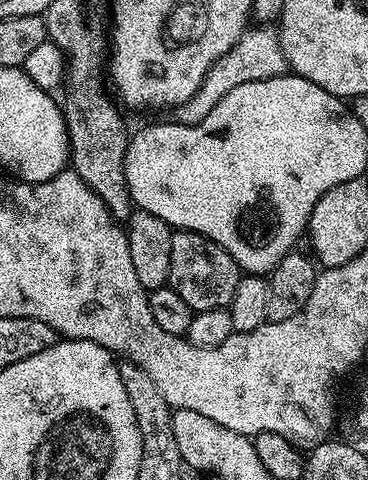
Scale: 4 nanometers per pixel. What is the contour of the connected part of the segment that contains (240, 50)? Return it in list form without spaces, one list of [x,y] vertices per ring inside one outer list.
[[[256,25],[245,31],[242,38],[236,42],[230,53],[222,56],[206,73],[198,93],[190,97],[181,107],[175,108],[174,119],[177,123],[200,123],[230,89],[238,89],[238,85],[246,85],[246,81],[266,81],[270,77],[289,74],[290,68],[282,53],[282,45],[277,28],[272,25]]]

